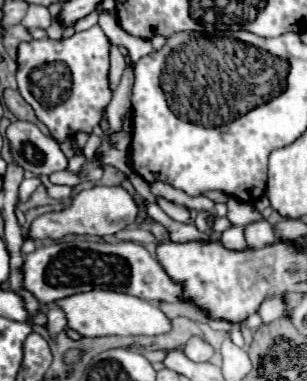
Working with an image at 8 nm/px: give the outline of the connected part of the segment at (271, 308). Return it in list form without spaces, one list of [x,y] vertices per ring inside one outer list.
[[[268,298],[268,302],[264,302],[264,306],[260,306],[260,318],[262,318],[266,324],[282,318],[284,314],[286,314],[286,306],[284,306],[284,302],[280,302],[278,298]]]

